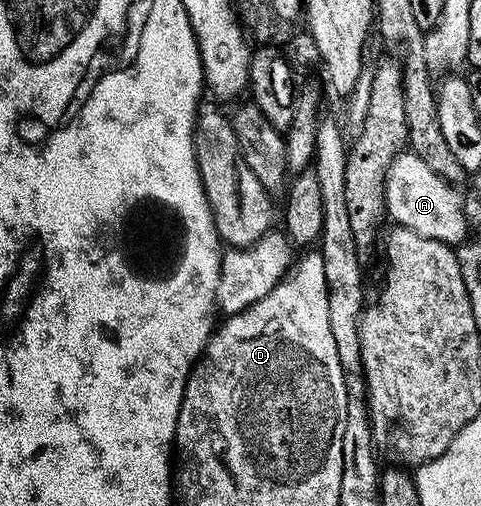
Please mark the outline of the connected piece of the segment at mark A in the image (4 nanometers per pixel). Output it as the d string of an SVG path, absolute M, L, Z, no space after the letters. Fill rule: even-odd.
M403 150L394 157L393 163L384 170L384 210L402 228L409 229L422 238L450 240L449 213L455 212L461 201L461 191L450 185L441 176L431 171L427 163L410 150Z

